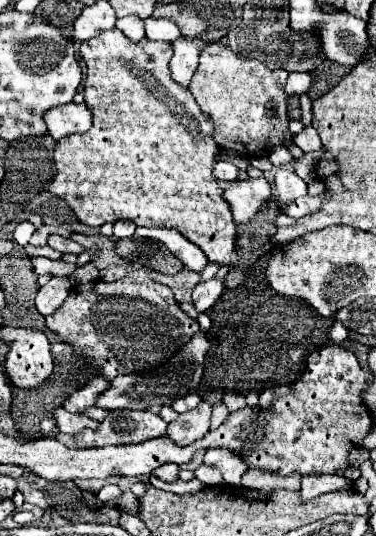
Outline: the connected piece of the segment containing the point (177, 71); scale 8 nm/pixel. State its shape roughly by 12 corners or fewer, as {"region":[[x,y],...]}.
{"region":[[201,38],[173,44],[171,78],[187,88],[197,70]]}

